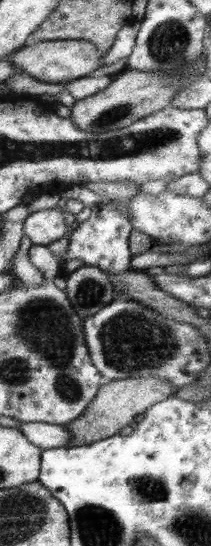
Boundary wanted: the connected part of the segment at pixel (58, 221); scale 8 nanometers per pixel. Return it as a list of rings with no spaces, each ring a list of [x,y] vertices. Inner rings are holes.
[[[60,213],[29,214],[22,222],[22,233],[32,245],[47,246],[67,235],[68,227]]]

